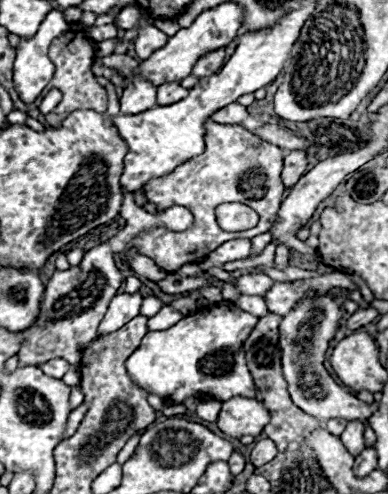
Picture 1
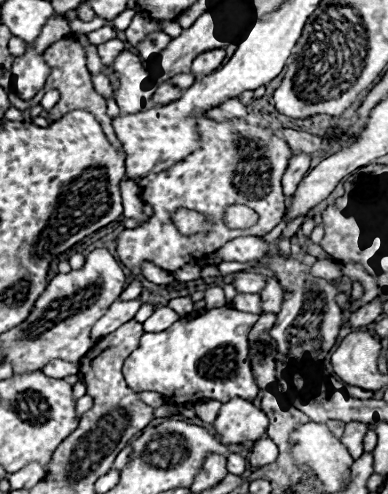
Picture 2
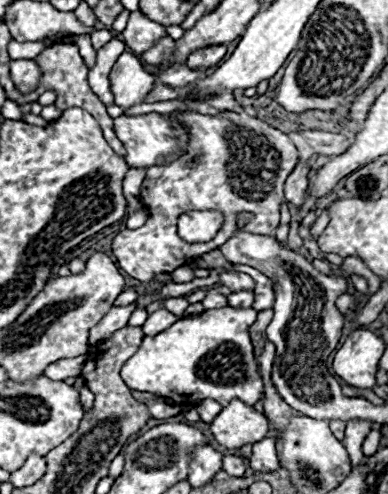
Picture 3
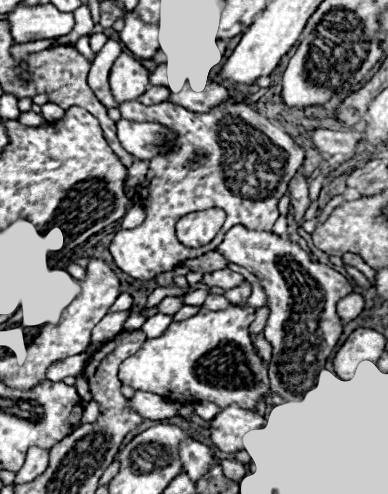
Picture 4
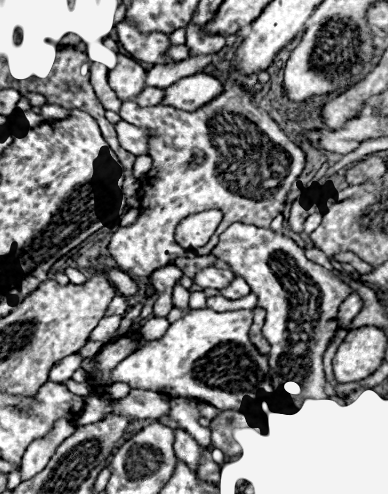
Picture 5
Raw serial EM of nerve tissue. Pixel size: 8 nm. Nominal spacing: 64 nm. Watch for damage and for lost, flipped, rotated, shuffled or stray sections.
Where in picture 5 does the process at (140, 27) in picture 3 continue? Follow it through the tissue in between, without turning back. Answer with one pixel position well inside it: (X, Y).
(154, 49)

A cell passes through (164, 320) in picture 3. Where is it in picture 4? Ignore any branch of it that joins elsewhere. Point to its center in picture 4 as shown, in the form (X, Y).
(154, 328)

